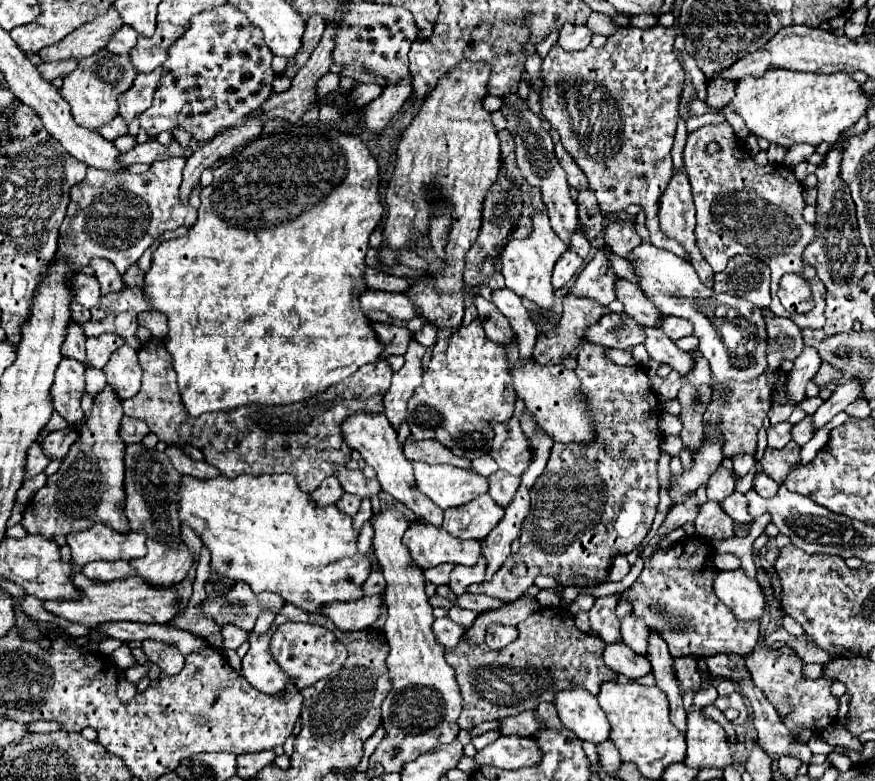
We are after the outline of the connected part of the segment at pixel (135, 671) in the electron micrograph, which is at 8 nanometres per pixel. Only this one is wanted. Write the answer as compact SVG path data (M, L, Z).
M138 664L138 666L132 666L132 668L126 670L126 680L132 682L132 684L138 684L146 674L148 674L148 666L146 664L144 666Z

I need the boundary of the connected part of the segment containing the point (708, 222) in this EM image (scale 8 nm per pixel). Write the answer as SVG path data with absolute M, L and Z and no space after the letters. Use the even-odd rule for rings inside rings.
M728 122L704 126L704 128L688 134L686 148L684 148L684 168L686 168L686 174L690 178L692 196L694 196L694 204L696 204L696 220L698 220L696 222L696 242L700 246L702 256L712 266L712 270L722 272L734 254L752 254L752 256L764 260L772 270L772 304L770 304L770 310L776 316L792 318L800 328L822 328L824 326L824 294L826 294L826 288L824 288L824 284L820 284L816 270L812 266L804 264L804 260L802 260L802 252L808 246L808 242L814 240L816 228L814 228L814 224L804 222L804 218L802 218L802 210L806 206L804 198L802 198L804 188L798 182L798 178L794 176L792 168L772 166L772 164L756 166L752 162L752 156L748 154L748 150L740 142L736 142L734 130ZM708 142L718 142L720 150L716 154L706 154ZM786 272L800 274L810 284L812 298L814 298L812 312L790 314L780 304L780 300L776 298L780 278Z

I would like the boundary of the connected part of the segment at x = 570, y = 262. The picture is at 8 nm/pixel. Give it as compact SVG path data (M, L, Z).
M566 250L560 260L554 266L554 276L552 276L552 286L554 288L562 288L566 286L580 270L582 266L582 258L574 252L574 250Z

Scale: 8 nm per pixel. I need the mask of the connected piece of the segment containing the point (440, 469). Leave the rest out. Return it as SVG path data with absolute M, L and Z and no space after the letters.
M412 462L412 466L416 488L442 510L468 504L476 496L488 492L488 482L478 472L460 470L448 464L430 466L426 462Z

